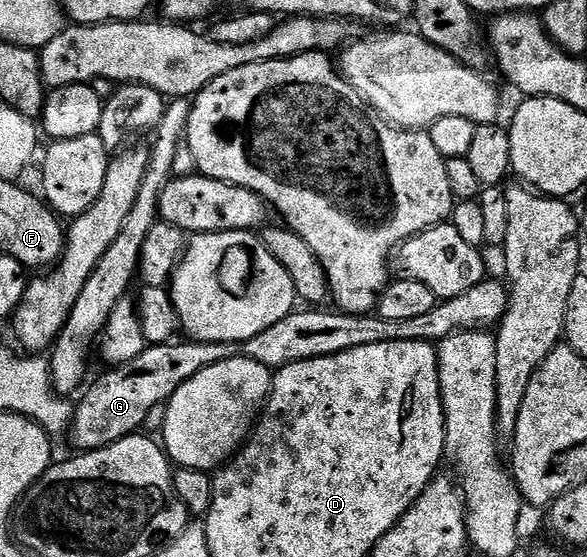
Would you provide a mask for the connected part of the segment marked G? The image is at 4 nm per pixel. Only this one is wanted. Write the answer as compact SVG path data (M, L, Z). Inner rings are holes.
M479 283L470 289L470 293L437 302L430 313L422 313L422 317L410 317L410 321L386 321L376 313L346 315L336 309L296 309L292 314L282 317L278 325L270 325L270 329L258 333L258 337L250 337L245 343L173 341L145 346L143 353L134 357L134 361L105 370L105 375L79 396L80 403L78 399L72 416L70 440L77 447L75 450L83 453L97 451L117 443L119 439L125 439L127 435L137 434L143 428L140 426L151 417L152 410L155 407L163 408L172 394L186 381L190 381L190 377L227 359L249 359L269 369L279 369L294 361L326 357L346 349L358 349L362 345L382 345L394 341L424 341L436 345L441 339L455 335L458 331L495 328L507 314L510 300L505 284L501 283Z

